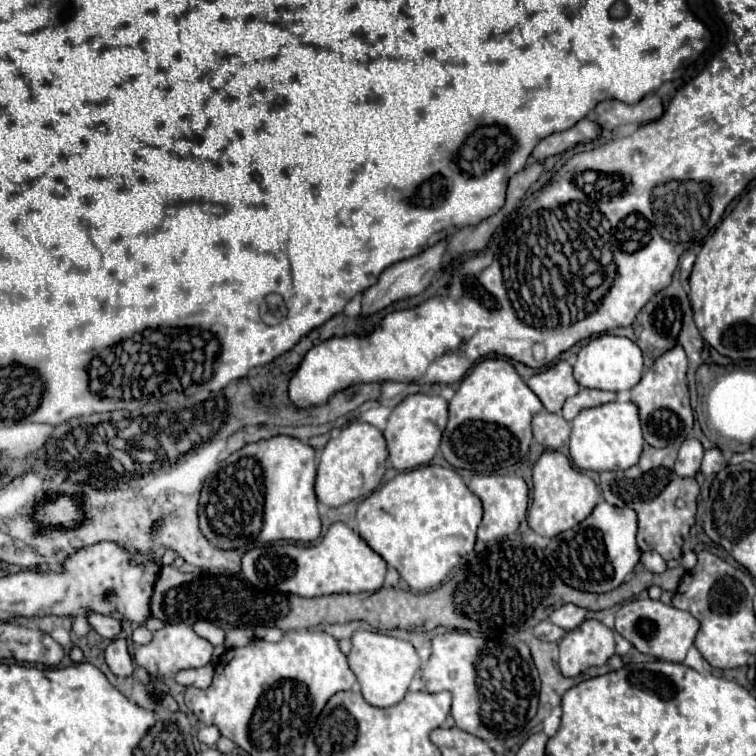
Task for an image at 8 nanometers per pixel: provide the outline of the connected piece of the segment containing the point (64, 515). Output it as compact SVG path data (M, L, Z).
M61 495L55 501L41 501L37 505L35 519L39 523L53 523L53 525L63 525L63 527L75 527L83 521L81 507L71 495Z

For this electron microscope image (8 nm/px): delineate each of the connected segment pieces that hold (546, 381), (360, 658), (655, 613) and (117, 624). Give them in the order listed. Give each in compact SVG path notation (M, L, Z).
M559 361L551 369L533 375L527 385L541 399L543 407L549 413L557 415L561 413L565 399L573 397L579 391L579 385L573 377L573 367L567 361Z
M357 631L351 637L351 641L353 641L353 647L347 659L349 659L351 671L355 673L361 685L361 693L365 701L373 707L397 705L409 691L409 683L415 671L421 667L415 647L409 641L401 641L401 639L395 639L383 633L373 633L373 631Z
M645 597L645 599L635 599L631 603L625 603L615 613L615 631L621 637L625 637L639 653L657 657L661 661L683 663L683 659L699 631L699 621L687 611L675 609L673 605L665 605L663 601Z
M89 613L89 623L91 627L105 639L115 639L121 633L121 621L113 617L103 617L99 613Z

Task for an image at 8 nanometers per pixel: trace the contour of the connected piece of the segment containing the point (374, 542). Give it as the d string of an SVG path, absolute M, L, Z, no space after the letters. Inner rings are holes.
M425 465L425 467L417 467L413 471L405 471L405 473L399 473L397 477L393 477L391 481L387 481L385 485L381 485L375 493L371 493L367 499L363 499L357 507L357 531L361 535L361 539L375 551L379 553L385 563L393 569L397 569L397 573L405 579L405 583L413 589L413 591L425 591L425 589L431 589L435 585L439 585L447 575L449 571L459 563L461 555L467 551L467 547L475 545L475 533L477 533L477 527L481 523L481 515L483 515L483 509L481 509L481 501L477 495L473 495L467 485L463 483L463 479L459 477L459 473L465 473L464 470L457 470L451 467L439 467L439 465Z

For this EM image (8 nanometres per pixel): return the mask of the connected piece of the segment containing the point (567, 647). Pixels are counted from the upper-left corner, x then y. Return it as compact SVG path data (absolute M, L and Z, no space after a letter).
M597 619L583 621L559 641L559 671L577 677L589 667L601 667L615 653L613 631Z

